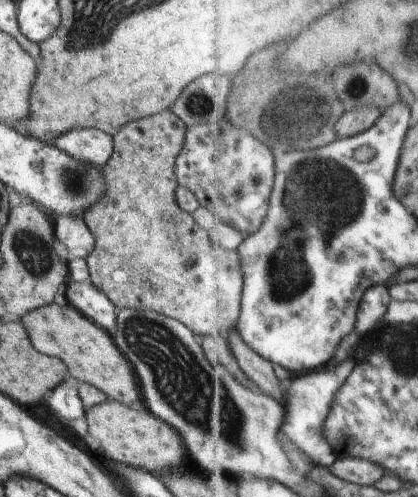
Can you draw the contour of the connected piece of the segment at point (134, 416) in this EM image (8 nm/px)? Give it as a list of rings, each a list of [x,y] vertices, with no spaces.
[[[103,401],[91,408],[84,408],[88,438],[95,438],[107,460],[123,466],[141,469],[161,477],[170,471],[183,469],[186,447],[177,432],[159,420],[143,406],[131,406],[117,401]]]

